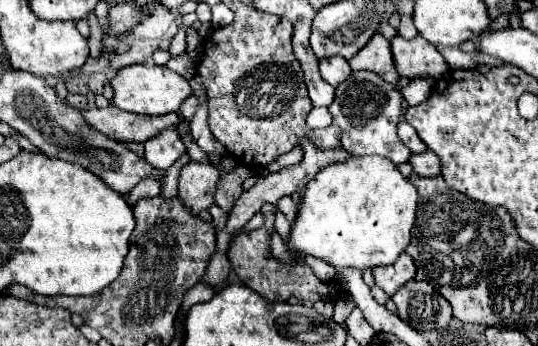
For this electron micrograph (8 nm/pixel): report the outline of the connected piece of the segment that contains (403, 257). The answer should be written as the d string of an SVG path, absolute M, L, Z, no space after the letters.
M402 252L394 264L374 268L372 274L374 274L376 286L382 288L388 296L392 296L400 286L404 286L406 282L410 282L416 276L416 266L412 258L406 252Z

